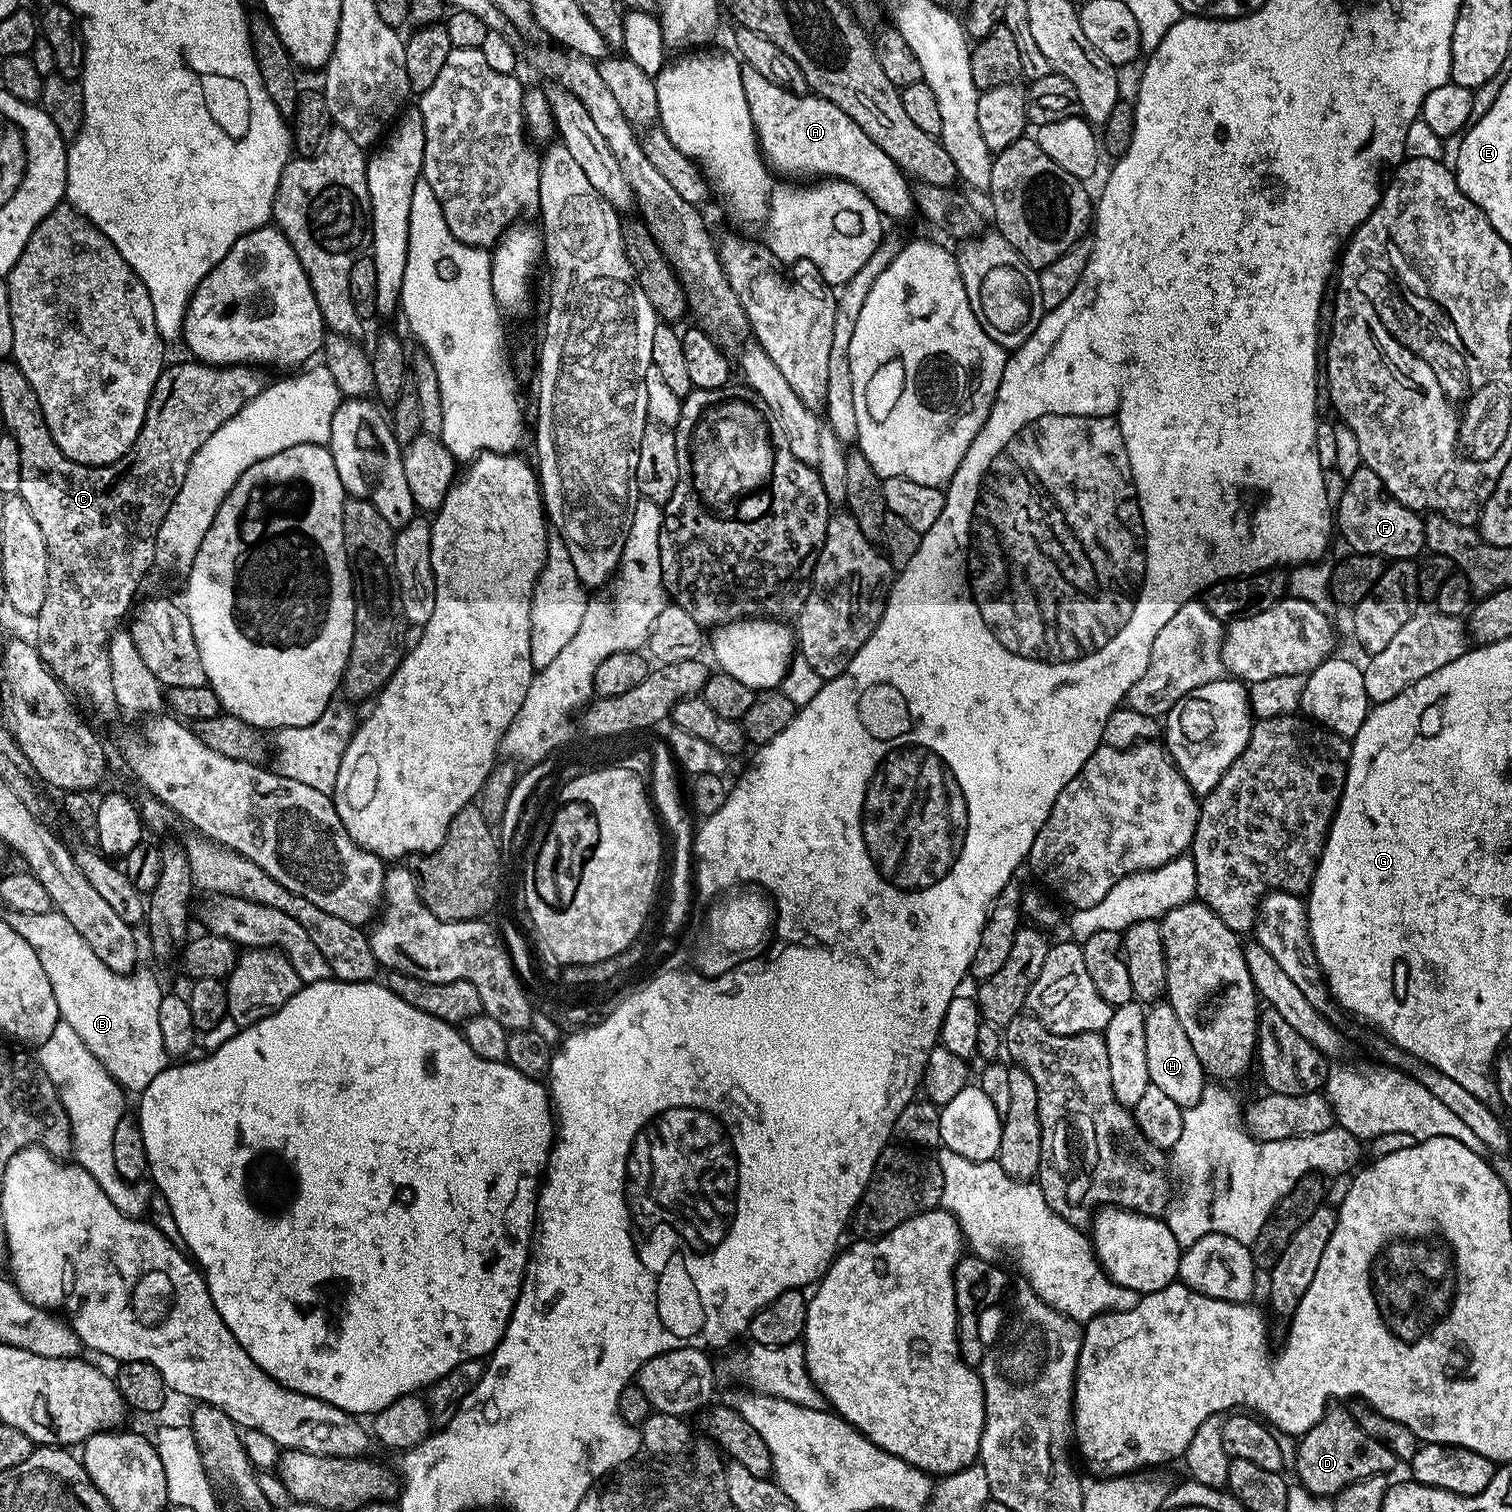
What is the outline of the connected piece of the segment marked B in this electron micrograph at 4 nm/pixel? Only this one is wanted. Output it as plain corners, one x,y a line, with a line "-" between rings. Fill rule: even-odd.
6,910
4,919
30,942
34,954
38,954
38,962
42,962
42,970
46,970
46,978
50,978
50,990
54,990
61,1021
74,1026
78,1038
86,1042
86,1050
106,1066
125,1093
144,1092
170,1064
168,1051
162,1046
162,1030
158,1027
158,1006
165,995
159,982
141,970
131,974
110,970
110,966
86,946
86,938
66,922
61,912
26,914

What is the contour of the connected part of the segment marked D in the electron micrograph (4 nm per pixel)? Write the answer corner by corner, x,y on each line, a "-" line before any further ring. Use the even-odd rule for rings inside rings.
1332,1406
1307,1434
1299,1437
1294,1470
1295,1479
1307,1492
1333,1498
1352,1483
1390,1473
1397,1464
1396,1455
1382,1446
1382,1442
1370,1438
1370,1434
1360,1428
1360,1423
1351,1411
1347,1412
1344,1406

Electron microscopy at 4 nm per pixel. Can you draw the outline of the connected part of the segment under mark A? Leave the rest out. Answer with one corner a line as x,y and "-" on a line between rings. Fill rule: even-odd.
741,63
740,73
760,153
773,173
784,178
812,176
808,178
850,182
850,186
858,186
858,190
874,202
881,217
889,221
904,220
914,212
914,192
905,172
893,162
890,154
862,134
862,126
858,126
850,114
842,114
842,110
824,96
791,92
778,86
749,64

